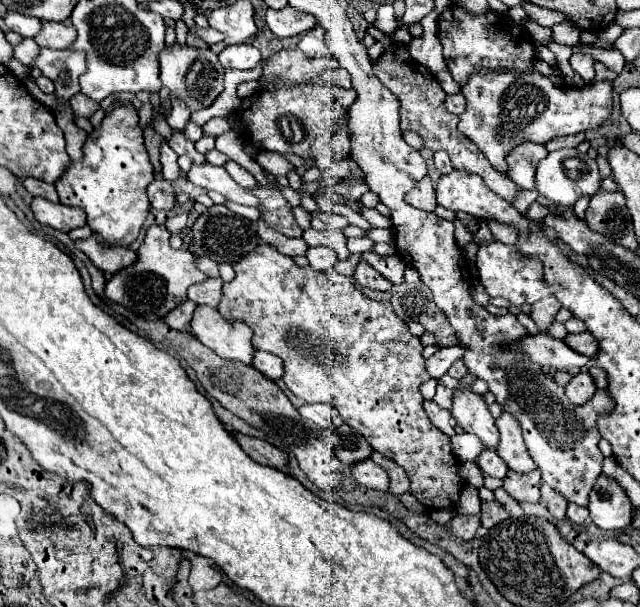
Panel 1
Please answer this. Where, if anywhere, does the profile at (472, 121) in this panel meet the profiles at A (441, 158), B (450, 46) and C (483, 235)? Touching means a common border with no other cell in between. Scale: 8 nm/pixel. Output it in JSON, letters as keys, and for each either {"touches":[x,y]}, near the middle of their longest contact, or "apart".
{"A":"apart","B":{"touches":[497,70]},"C":"apart"}

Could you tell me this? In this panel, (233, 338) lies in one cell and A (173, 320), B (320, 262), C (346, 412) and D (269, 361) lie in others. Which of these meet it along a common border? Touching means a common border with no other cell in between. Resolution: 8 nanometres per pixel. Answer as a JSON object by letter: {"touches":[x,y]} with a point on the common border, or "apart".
{"A":{"touches":[192,317]},"B":"apart","C":{"touches":[240,321]},"D":{"touches":[252,356]}}

